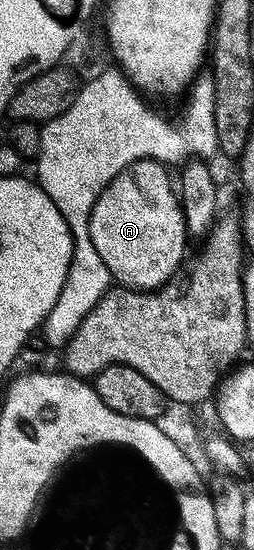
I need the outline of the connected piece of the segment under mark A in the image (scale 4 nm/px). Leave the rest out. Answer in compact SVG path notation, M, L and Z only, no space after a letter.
M152 158L137 160L126 166L95 201L89 216L89 236L120 287L157 290L176 277L184 265L183 253L189 243L187 221L173 174L171 178L167 170L164 163Z

